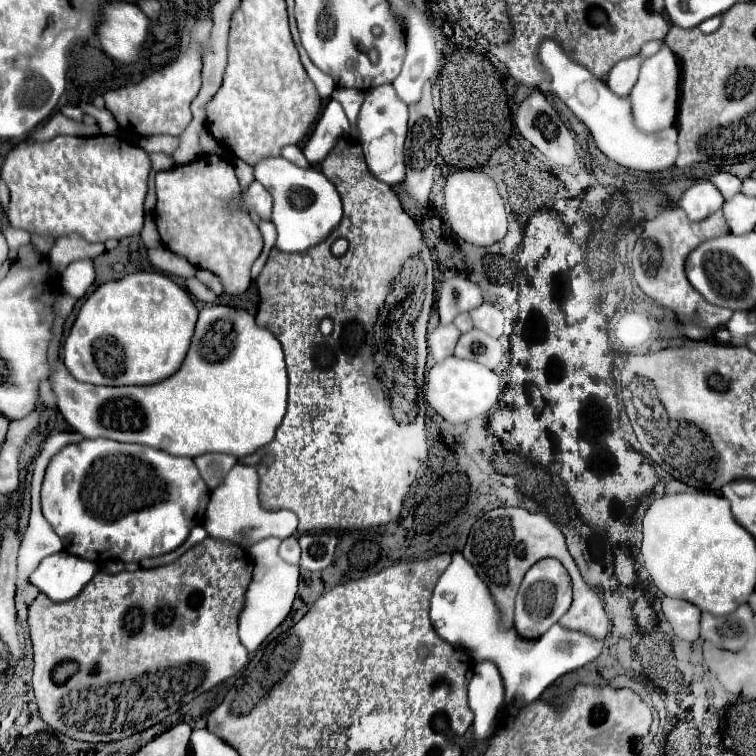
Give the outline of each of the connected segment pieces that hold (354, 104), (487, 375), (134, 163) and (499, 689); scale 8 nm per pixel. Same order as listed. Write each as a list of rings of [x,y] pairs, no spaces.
[[[335,89],[335,93],[331,93],[331,97],[343,105],[345,115],[351,115],[357,119],[359,107],[363,103],[363,91],[359,91],[359,89]]]
[[[447,357],[425,373],[423,397],[425,401],[449,423],[467,423],[479,415],[485,415],[497,405],[501,393],[501,379],[487,367],[475,361]]]
[[[57,135],[39,143],[23,141],[7,153],[1,167],[1,177],[11,191],[9,225],[53,239],[79,235],[89,243],[139,235],[149,171],[149,155],[141,147],[111,135]]]
[[[489,661],[477,663],[475,665],[475,675],[469,683],[469,707],[475,713],[475,721],[473,721],[473,733],[477,741],[489,739],[495,729],[497,729],[497,719],[499,719],[499,709],[503,705],[503,683],[501,683],[501,675],[497,671],[497,667]]]

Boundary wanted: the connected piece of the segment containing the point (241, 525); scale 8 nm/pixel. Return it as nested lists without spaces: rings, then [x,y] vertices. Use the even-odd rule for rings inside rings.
[[[235,465],[227,477],[223,479],[223,483],[211,491],[211,501],[205,513],[205,529],[209,533],[209,537],[217,539],[217,541],[225,541],[231,545],[237,545],[241,549],[249,549],[251,545],[255,545],[257,541],[265,539],[265,537],[291,537],[297,531],[297,515],[293,511],[267,511],[261,507],[259,503],[259,475],[255,467],[243,467],[243,465]]]

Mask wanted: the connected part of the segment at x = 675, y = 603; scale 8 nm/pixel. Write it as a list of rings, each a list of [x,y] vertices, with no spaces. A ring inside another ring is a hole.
[[[665,597],[663,613],[679,639],[691,641],[691,643],[699,639],[699,619],[701,619],[699,607],[691,605],[689,601],[683,601],[683,599]]]

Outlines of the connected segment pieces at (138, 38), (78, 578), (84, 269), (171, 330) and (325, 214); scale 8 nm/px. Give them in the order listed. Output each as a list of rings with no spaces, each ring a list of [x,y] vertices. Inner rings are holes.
[[[111,1],[105,7],[105,19],[99,25],[99,41],[107,55],[119,63],[139,61],[141,47],[147,39],[151,21],[147,15],[133,3]]]
[[[67,551],[45,557],[31,573],[31,583],[51,601],[69,601],[93,578],[99,566]]]
[[[75,261],[67,267],[67,277],[65,277],[65,287],[69,287],[69,293],[83,293],[91,287],[95,281],[95,271],[93,271],[93,261]]]
[[[139,271],[99,285],[79,309],[63,345],[63,363],[77,381],[93,385],[149,385],[171,377],[193,337],[197,307],[167,275]]]
[[[269,157],[255,165],[255,179],[273,197],[273,223],[277,227],[277,249],[303,253],[319,245],[341,221],[341,199],[335,185],[317,167],[297,167],[283,157]]]

